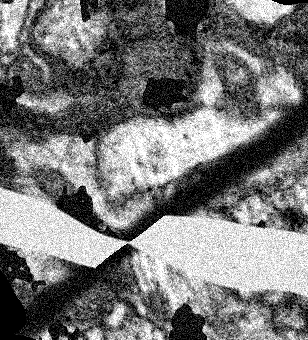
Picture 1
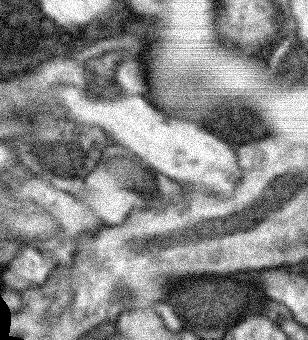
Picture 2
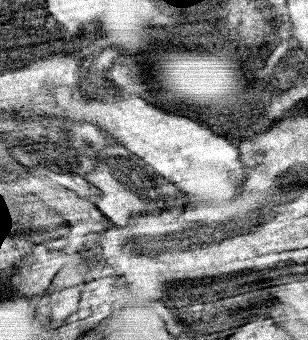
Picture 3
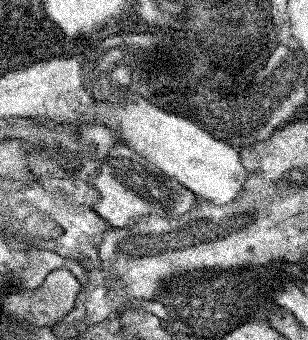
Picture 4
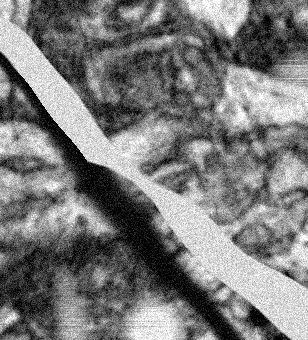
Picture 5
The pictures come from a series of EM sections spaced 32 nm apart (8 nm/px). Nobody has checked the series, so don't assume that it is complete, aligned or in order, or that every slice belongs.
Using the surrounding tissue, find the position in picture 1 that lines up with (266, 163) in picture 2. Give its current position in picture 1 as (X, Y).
(66, 157)

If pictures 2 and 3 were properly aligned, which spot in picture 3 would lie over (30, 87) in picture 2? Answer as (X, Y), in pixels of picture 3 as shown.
(22, 83)

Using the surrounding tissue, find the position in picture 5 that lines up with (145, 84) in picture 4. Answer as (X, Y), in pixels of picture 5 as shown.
(153, 93)

